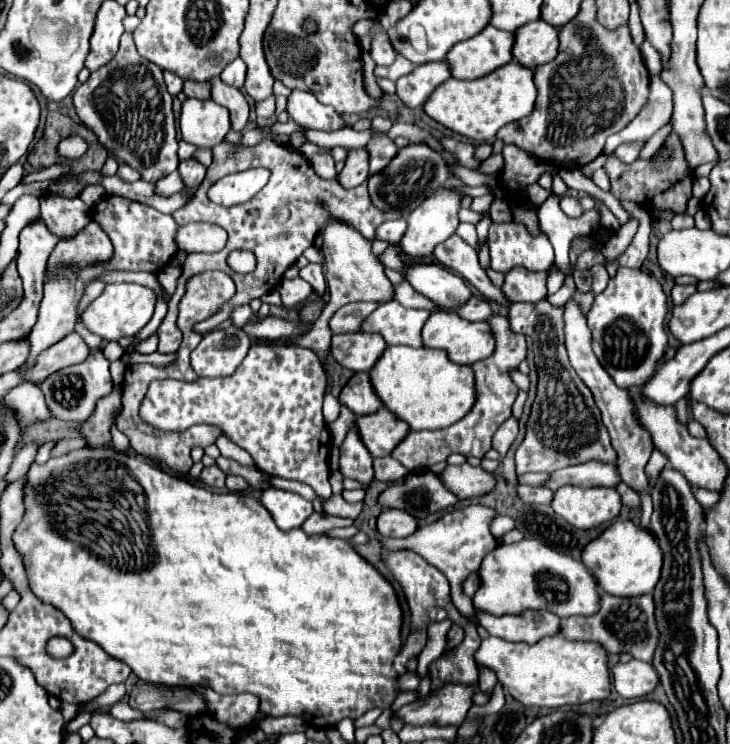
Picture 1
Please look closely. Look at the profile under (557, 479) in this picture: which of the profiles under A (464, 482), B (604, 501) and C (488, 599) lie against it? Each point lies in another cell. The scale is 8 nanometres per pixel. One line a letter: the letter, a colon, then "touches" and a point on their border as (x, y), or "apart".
A: apart
B: touches (584, 487)
C: apart

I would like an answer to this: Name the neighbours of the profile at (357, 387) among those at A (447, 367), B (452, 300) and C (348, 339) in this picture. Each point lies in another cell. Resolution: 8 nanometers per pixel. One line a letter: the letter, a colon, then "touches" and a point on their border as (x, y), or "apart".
A: touches (373, 390)
B: apart
C: touches (360, 371)

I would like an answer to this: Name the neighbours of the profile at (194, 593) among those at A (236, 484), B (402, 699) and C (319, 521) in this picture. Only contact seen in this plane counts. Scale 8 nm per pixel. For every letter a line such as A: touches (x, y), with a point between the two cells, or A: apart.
A: touches (232, 491)
B: touches (395, 698)
C: touches (312, 536)

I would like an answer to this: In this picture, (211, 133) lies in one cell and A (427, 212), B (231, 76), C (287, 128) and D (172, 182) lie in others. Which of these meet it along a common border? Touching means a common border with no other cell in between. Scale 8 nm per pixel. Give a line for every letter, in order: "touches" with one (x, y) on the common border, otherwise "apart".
A: apart
B: apart
C: apart
D: apart

